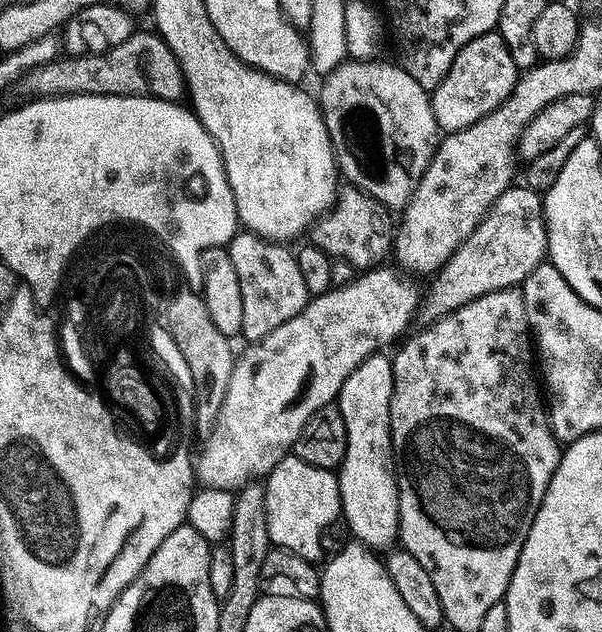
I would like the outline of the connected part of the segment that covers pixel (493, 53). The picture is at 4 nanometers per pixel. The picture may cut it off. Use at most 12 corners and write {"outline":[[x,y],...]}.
{"outline":[[496,31],[455,54],[431,92],[438,129],[498,108],[517,63]]}

